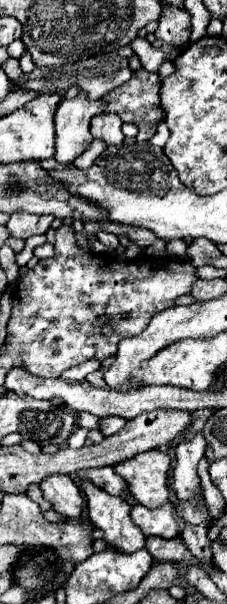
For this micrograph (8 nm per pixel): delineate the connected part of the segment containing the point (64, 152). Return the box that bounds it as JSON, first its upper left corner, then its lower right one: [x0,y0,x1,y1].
[54,94,104,164]

